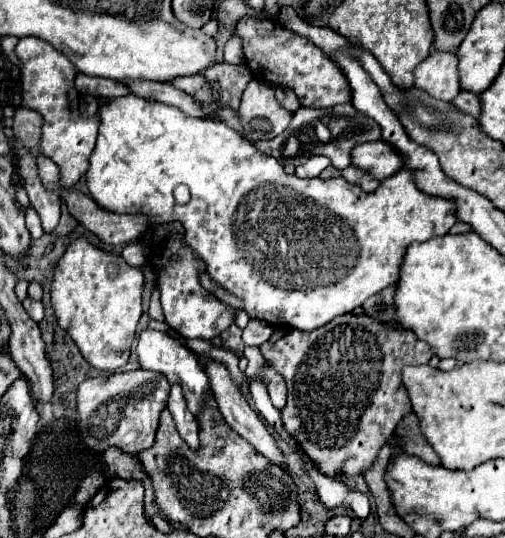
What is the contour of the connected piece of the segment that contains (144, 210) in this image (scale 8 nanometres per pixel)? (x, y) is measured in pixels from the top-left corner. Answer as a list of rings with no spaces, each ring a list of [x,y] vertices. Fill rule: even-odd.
[[[124,96],[124,98],[110,98],[104,100],[98,106],[98,118],[100,118],[100,128],[98,128],[98,142],[96,148],[90,156],[90,168],[86,172],[86,184],[92,194],[92,198],[98,202],[98,206],[114,210],[114,212],[126,212],[126,214],[146,214],[154,224],[166,224],[166,222],[182,222],[186,230],[186,244],[198,254],[200,260],[206,262],[206,272],[210,274],[212,282],[220,286],[222,290],[230,292],[232,296],[240,298],[244,302],[244,310],[248,312],[250,318],[264,320],[272,326],[292,326],[298,330],[316,330],[336,316],[342,316],[346,312],[352,312],[354,308],[362,306],[370,296],[378,294],[386,286],[394,286],[400,278],[400,268],[402,260],[406,254],[406,248],[412,242],[426,242],[434,236],[448,234],[448,230],[456,224],[456,204],[450,198],[442,196],[432,196],[426,194],[418,188],[416,184],[416,174],[410,172],[408,168],[398,170],[394,176],[386,178],[380,182],[380,188],[376,192],[364,192],[362,188],[346,182],[344,178],[310,178],[310,180],[300,180],[298,176],[288,176],[282,168],[282,164],[264,154],[258,152],[250,142],[246,142],[238,132],[228,128],[226,124],[220,124],[218,120],[200,120],[200,118],[190,118],[178,108],[170,108],[160,102],[148,102],[146,98],[140,96]],[[178,184],[186,184],[190,188],[190,202],[178,204],[172,196],[172,190]]]

